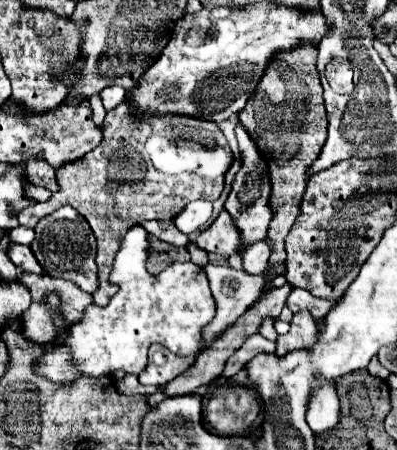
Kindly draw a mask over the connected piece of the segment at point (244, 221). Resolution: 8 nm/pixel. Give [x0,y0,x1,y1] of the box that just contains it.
[225,121,273,249]

